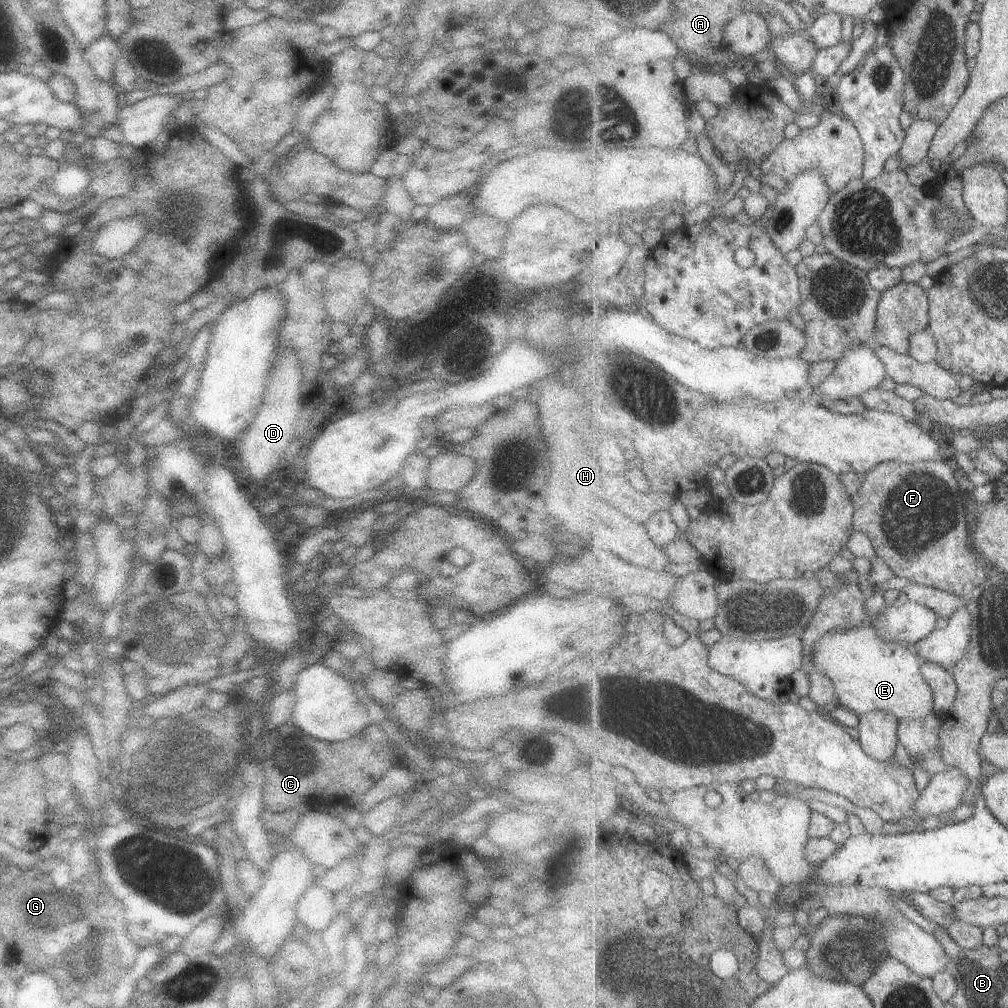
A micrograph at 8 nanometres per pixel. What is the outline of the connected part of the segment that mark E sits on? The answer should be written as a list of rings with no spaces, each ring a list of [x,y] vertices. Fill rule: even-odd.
[[[874,624],[848,629],[848,632],[832,632],[819,640],[815,648],[816,655],[813,662],[823,673],[831,676],[834,681],[840,703],[860,716],[874,711],[886,711],[896,715],[900,720],[924,719],[935,710],[935,696],[933,688],[924,678],[924,658],[914,652],[911,646],[902,643],[891,643],[880,638],[880,633]]]

